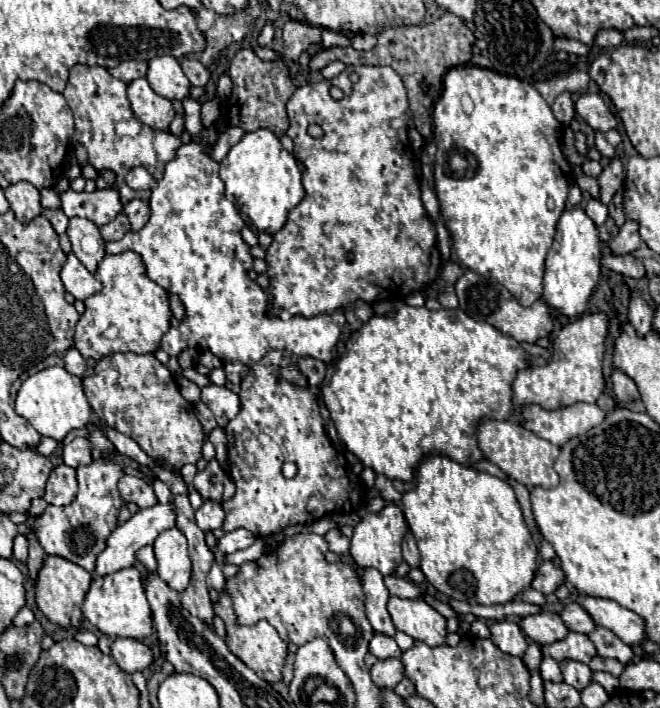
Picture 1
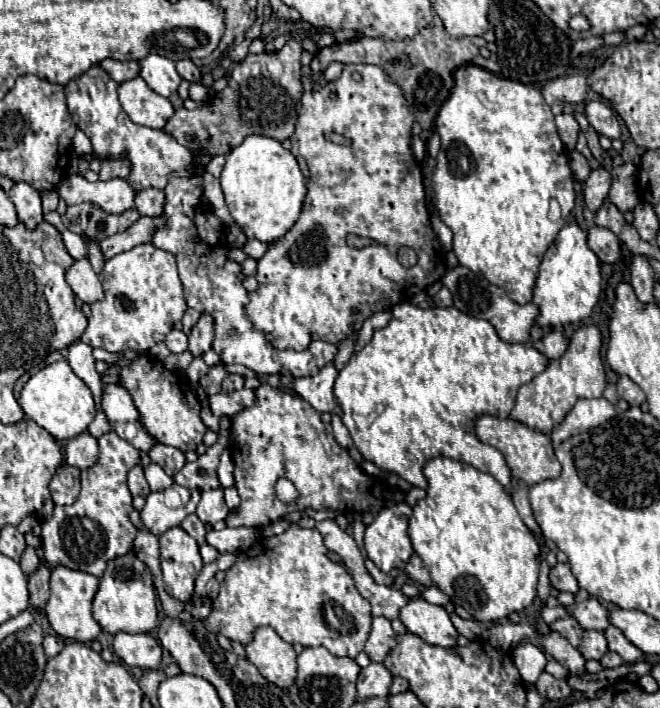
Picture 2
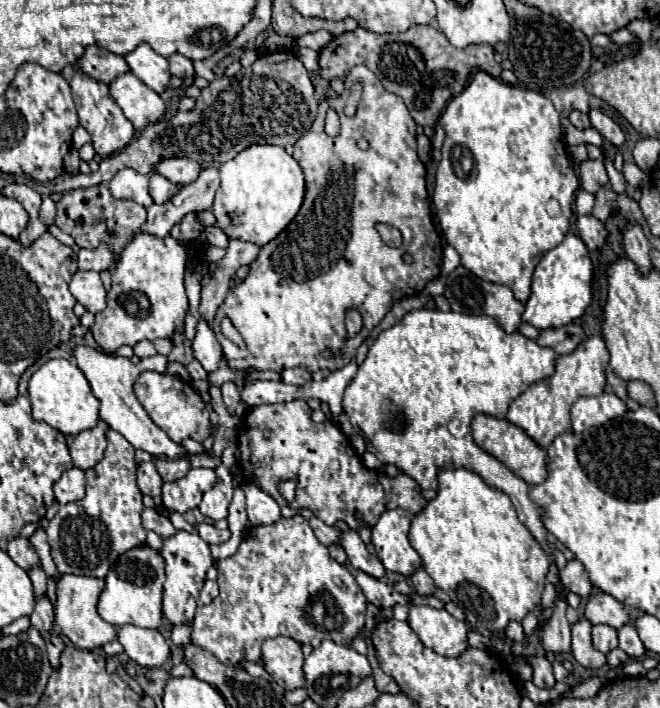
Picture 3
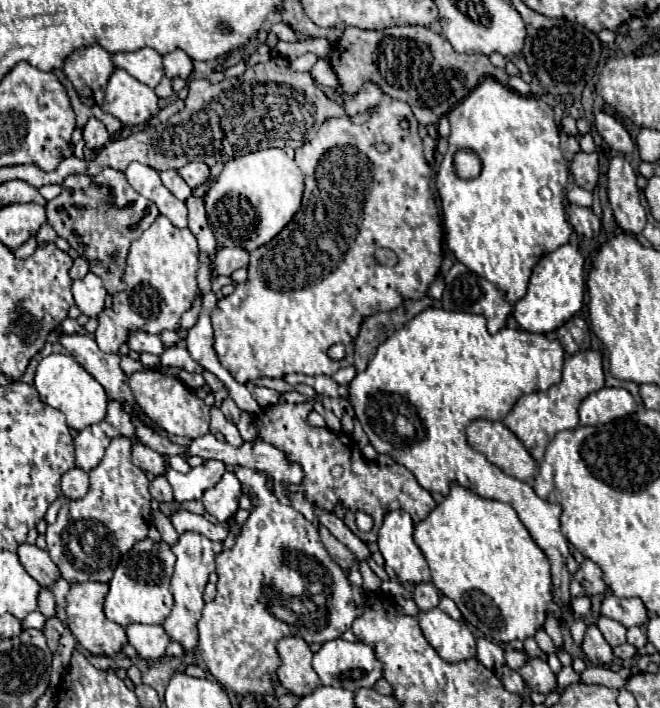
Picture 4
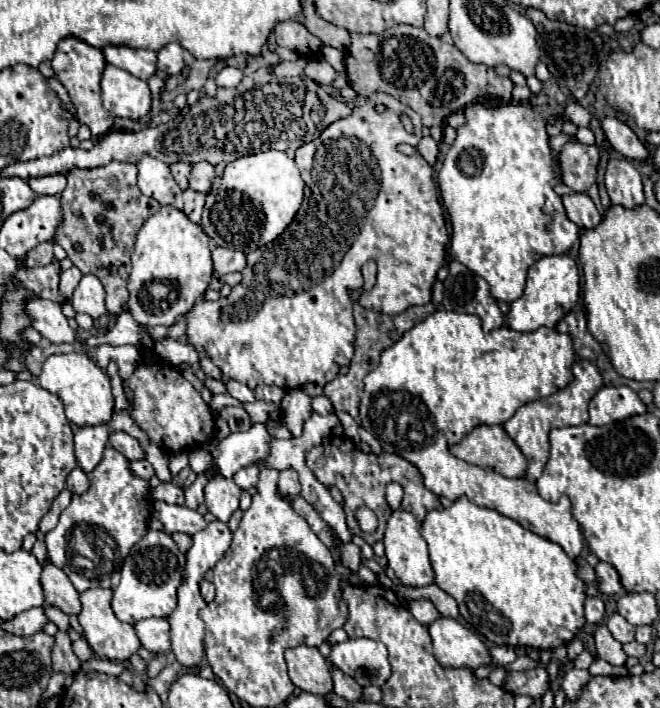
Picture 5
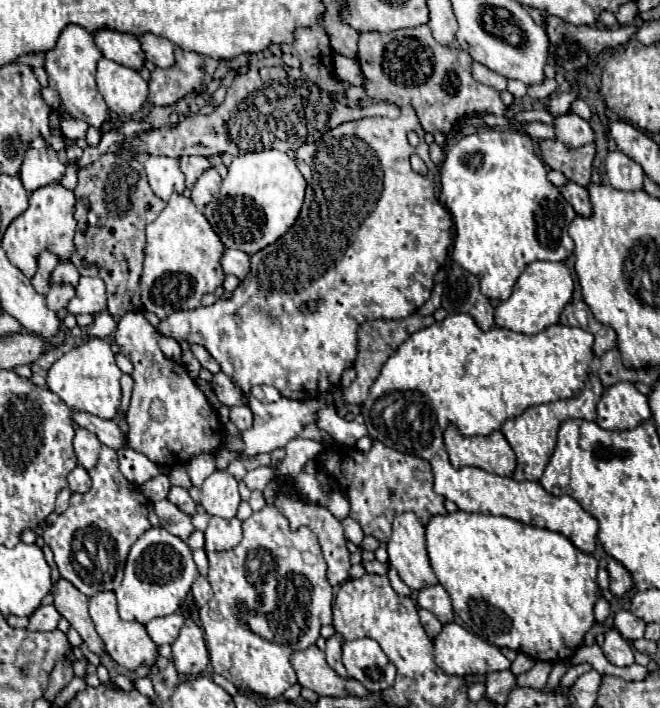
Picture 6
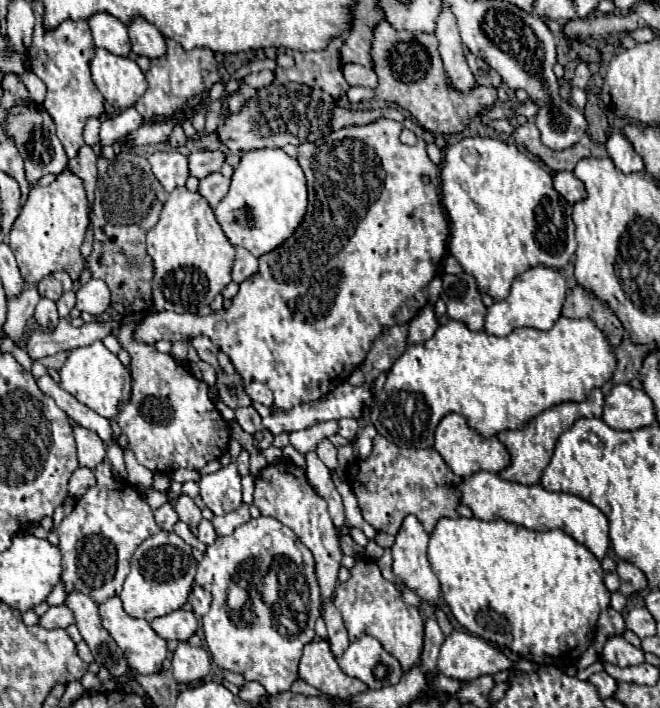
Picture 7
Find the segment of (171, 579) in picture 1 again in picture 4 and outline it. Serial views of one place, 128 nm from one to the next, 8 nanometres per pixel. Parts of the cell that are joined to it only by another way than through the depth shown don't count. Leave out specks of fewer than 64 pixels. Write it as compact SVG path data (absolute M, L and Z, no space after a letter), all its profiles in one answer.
M186 532L180 536L178 544L172 548L176 554L176 566L174 566L174 576L172 576L172 596L174 596L174 606L170 616L164 620L164 630L170 634L174 642L178 642L184 650L194 650L198 646L198 628L196 622L200 618L200 612L204 608L202 592L208 582L208 576L214 572L216 564L214 558L222 550L222 542L208 540L206 536L200 536L196 532Z

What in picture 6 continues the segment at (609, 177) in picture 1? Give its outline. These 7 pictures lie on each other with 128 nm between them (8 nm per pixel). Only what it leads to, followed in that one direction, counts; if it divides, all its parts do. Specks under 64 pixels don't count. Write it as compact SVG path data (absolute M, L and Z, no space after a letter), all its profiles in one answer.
M540 140L538 148L546 166L562 172L568 180L574 180L580 186L588 186L596 152L594 144L586 144L578 150L566 150L564 144L556 140Z

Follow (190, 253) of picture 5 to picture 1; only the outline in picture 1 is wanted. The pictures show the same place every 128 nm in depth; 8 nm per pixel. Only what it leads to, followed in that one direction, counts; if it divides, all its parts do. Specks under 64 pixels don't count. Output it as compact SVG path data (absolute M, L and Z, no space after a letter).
M120 252L116 256L104 256L96 270L96 278L102 282L102 290L84 302L86 312L76 326L74 346L84 358L96 360L118 352L154 354L160 348L162 336L170 328L172 310L168 292L148 278L140 254Z

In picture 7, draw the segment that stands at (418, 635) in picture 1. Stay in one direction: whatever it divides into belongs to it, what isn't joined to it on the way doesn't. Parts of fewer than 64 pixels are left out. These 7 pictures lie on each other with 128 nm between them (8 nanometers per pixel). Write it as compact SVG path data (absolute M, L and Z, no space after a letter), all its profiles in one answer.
M458 630L444 638L438 656L438 672L462 682L508 670L508 666L512 666L512 660L498 648L478 636Z

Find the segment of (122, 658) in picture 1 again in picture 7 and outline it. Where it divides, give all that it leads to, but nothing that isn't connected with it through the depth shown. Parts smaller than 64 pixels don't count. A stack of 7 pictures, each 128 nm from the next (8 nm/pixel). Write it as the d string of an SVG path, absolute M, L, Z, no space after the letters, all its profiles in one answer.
M180 608L176 612L172 612L172 614L166 614L166 616L160 616L160 618L152 620L150 626L164 640L184 642L184 640L188 640L198 630L198 620L196 620L192 610Z

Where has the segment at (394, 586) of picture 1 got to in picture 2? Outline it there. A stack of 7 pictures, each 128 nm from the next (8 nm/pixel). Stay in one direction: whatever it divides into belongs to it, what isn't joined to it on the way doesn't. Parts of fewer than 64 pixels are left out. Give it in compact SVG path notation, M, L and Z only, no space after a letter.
M364 558L364 564L366 564L366 570L370 572L370 576L378 582L378 584L390 584L392 582L392 578L386 574L386 572L382 572L380 568L376 568L376 564L372 564L372 560L368 560L368 558Z

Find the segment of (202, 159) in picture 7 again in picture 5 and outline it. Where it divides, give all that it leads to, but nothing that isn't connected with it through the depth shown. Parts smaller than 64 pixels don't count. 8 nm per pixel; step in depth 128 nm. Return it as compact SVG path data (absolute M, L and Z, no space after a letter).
M176 162L176 164L170 166L170 170L172 170L174 180L180 184L180 188L186 190L188 188L188 176L190 176L192 164L188 164L188 162Z

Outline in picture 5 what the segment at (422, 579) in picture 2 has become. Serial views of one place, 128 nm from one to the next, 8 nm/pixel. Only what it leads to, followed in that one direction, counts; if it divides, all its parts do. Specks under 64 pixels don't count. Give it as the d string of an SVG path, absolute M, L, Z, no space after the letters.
M414 600L414 602L410 602L410 612L424 626L430 626L432 620L436 620L440 616L436 606L430 600Z

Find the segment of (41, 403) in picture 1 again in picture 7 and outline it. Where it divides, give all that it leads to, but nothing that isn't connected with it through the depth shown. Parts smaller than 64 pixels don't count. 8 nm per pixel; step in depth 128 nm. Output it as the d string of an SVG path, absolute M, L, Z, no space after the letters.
M94 342L92 346L70 352L66 364L60 368L60 386L100 416L114 418L130 398L132 376L116 354L112 354L102 342Z

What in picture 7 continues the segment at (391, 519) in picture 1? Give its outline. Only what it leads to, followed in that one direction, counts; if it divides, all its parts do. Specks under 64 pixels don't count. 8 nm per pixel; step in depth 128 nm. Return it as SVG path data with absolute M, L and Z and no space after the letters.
M406 516L400 532L396 534L396 542L392 546L392 558L394 558L394 574L396 578L412 592L416 592L424 602L428 602L430 606L436 606L442 600L440 594L440 582L436 578L436 574L432 572L428 558L426 558L426 546L428 546L428 534L422 528L420 520L416 516Z

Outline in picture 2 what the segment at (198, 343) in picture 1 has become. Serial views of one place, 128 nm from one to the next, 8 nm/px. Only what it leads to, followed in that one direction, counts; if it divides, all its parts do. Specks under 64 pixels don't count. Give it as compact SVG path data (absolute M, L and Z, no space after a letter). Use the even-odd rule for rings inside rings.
M196 170L190 172L188 178L172 178L166 186L166 206L164 206L164 214L166 214L166 226L162 230L156 232L152 244L156 248L168 250L178 258L178 272L180 272L180 280L184 286L184 300L190 308L198 310L198 312L210 312L214 316L214 328L216 328L216 336L212 342L212 348L220 354L224 364L242 364L248 366L250 370L258 372L258 374L288 374L294 372L292 376L314 376L328 360L322 360L322 356L334 356L336 354L336 346L322 342L322 340L312 340L310 348L304 352L288 352L288 350L276 350L266 342L266 336L262 332L256 332L254 326L246 320L244 314L244 306L248 302L248 294L242 286L242 282L238 280L238 272L240 272L240 264L232 262L226 258L228 252L228 244L226 244L226 236L222 232L222 222L208 210L208 212L200 212L200 206L204 204L204 188L202 188L202 178L198 176ZM170 332L166 336L166 346L170 352L184 352L186 350L186 334L184 332Z

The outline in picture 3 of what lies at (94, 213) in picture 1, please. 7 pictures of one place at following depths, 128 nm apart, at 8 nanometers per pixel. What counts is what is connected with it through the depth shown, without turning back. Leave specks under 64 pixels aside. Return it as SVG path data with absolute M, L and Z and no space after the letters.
M126 168L120 170L112 180L110 180L110 192L114 198L122 198L122 200L134 200L146 208L150 208L154 204L150 192L148 192L148 176Z

